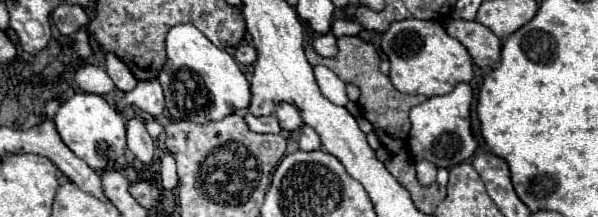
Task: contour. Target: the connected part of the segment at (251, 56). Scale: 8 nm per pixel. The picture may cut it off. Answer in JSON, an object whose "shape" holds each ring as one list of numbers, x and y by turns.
{"shape":[[239,44,239,46,237,46,237,50,235,50,235,60,237,60,237,62,241,62,241,64,253,64,255,58,257,58,255,48,251,48,251,46,247,46,247,44]]}

